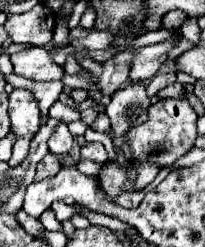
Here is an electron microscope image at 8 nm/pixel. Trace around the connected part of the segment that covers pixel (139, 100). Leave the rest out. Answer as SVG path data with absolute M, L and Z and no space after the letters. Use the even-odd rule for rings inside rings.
M131 82L125 88L111 94L111 102L105 112L111 118L113 138L121 138L129 128L145 122L145 110L149 108L149 96L143 82Z

